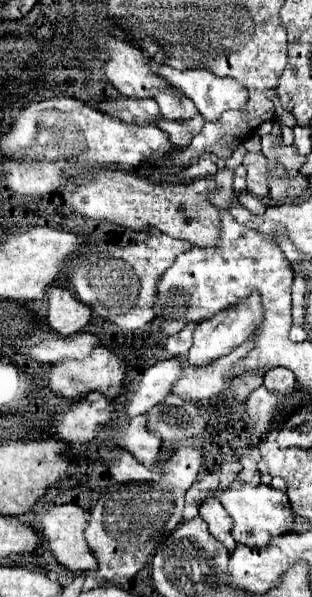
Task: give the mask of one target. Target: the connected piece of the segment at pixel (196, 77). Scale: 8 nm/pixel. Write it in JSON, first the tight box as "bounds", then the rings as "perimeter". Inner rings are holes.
{"bounds":[157,66,249,120],"perimeter":[[[161,66],[161,68],[157,68],[157,72],[161,72],[161,76],[165,76],[165,80],[169,80],[171,84],[177,84],[177,88],[181,88],[181,92],[195,102],[195,106],[199,108],[199,112],[205,120],[217,120],[227,110],[241,110],[241,108],[245,108],[245,104],[249,100],[249,94],[241,82],[237,82],[235,78],[227,78],[227,76],[219,78],[205,68],[175,70],[169,66]]]}

